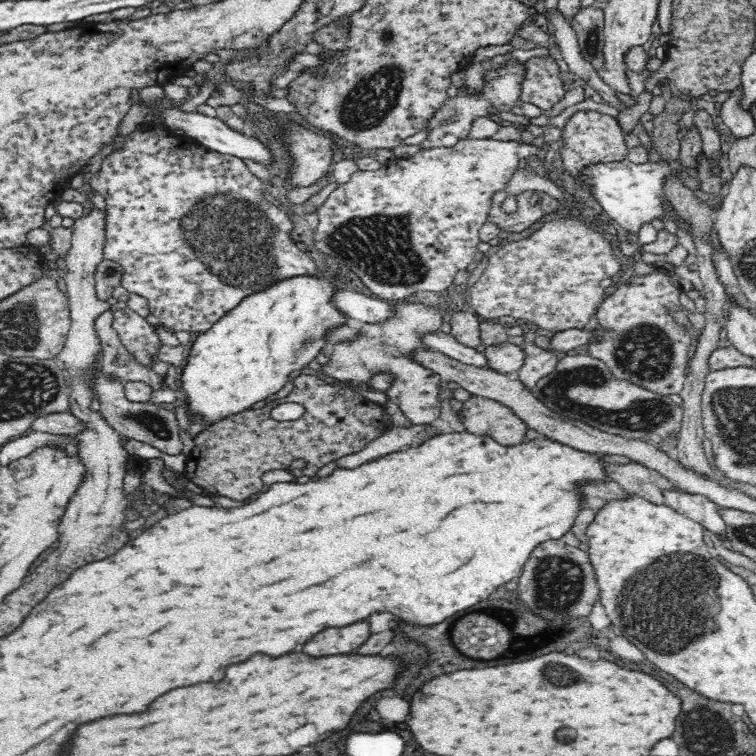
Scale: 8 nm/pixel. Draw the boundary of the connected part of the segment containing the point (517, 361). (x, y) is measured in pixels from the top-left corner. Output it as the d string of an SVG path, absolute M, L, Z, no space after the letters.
M506 341L499 345L485 346L484 357L490 369L503 375L515 376L523 365L526 355L522 347Z

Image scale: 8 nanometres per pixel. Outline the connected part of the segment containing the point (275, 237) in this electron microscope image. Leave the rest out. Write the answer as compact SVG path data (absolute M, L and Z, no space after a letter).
M143 124L120 142L120 148L107 153L102 162L100 171L94 173L89 179L89 184L95 192L104 197L106 202L106 230L103 257L114 261L123 268L121 285L130 293L147 298L149 302L149 314L153 314L161 324L168 326L174 332L199 332L210 330L216 321L239 305L239 302L256 291L264 290L274 282L280 282L284 278L304 276L304 274L320 274L316 264L296 247L296 243L290 234L292 223L287 215L276 205L264 198L263 181L259 179L246 166L246 163L237 157L228 154L220 154L208 149L188 135L176 135L166 127L157 124Z

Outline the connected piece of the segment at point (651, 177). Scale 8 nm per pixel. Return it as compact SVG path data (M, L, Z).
M624 159L618 162L588 165L579 174L579 180L587 182L591 186L592 198L598 202L611 219L629 234L636 234L643 224L652 224L654 219L663 220L665 217L662 200L667 199L667 196L663 193L663 184L670 175L678 176L663 160L632 163L628 159Z

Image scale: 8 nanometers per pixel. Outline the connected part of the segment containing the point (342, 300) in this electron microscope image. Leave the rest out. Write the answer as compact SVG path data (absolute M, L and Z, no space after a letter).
M338 289L331 298L333 304L342 314L366 324L384 322L394 316L394 307L386 300L368 297L356 291Z

